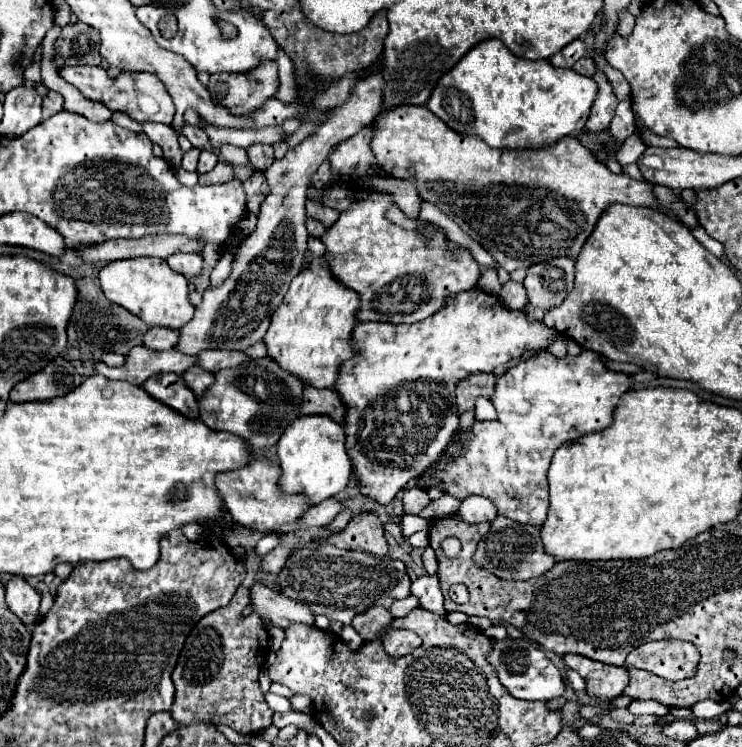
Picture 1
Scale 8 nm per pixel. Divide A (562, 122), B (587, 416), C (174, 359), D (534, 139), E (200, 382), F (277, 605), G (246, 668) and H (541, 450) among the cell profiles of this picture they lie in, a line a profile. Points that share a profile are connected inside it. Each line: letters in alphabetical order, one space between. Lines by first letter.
A D
B H
C
E
F
G

